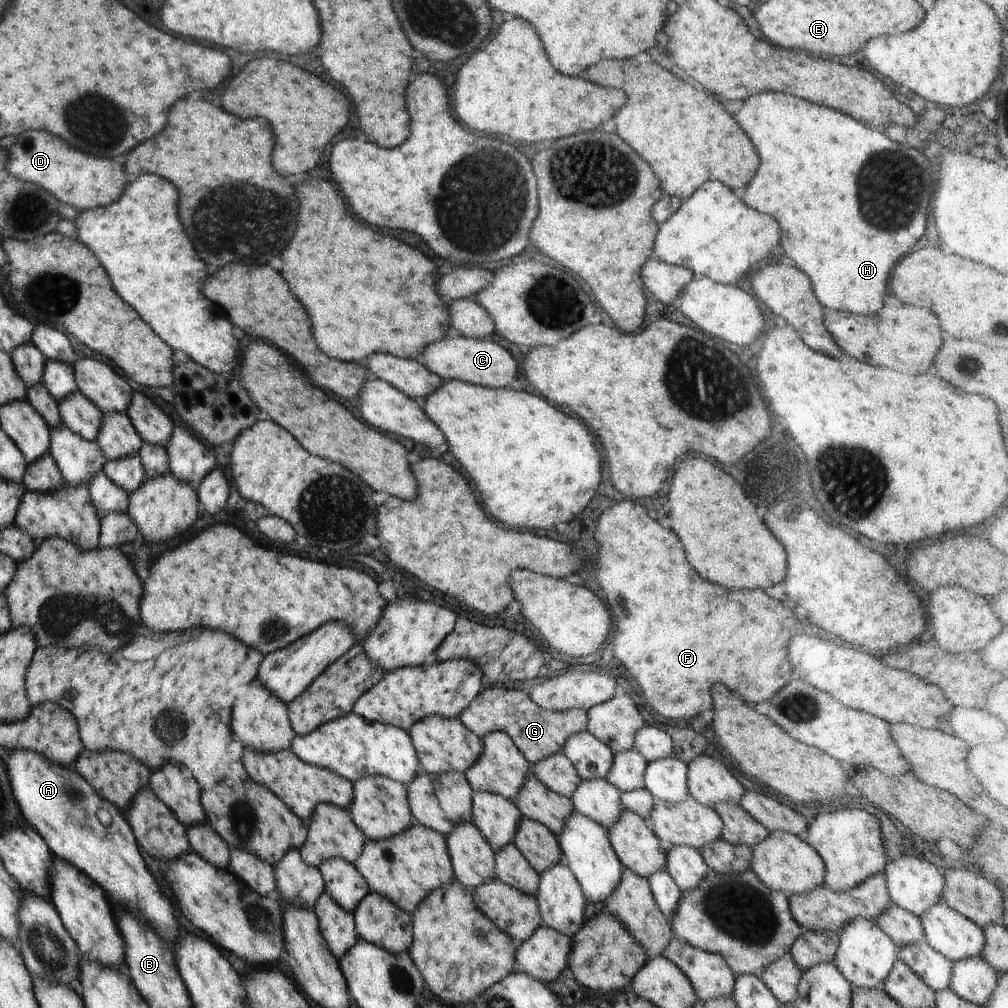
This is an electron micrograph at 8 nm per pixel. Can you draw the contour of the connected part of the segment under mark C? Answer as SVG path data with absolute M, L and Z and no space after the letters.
M452 328L444 340L432 342L422 352L423 364L442 379L469 382L486 388L508 388L510 382L517 377L517 360L512 353L495 341L478 340L464 335L454 336Z

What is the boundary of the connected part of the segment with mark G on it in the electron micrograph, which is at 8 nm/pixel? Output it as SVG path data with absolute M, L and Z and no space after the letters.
M502 685L484 687L458 718L470 732L474 732L481 739L496 730L506 732L532 766L562 751L564 742L570 736L586 731L588 726L587 713L580 708L566 710L566 712L552 712L538 706L524 691Z

